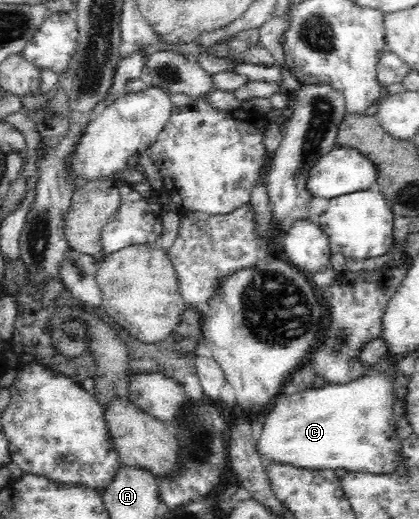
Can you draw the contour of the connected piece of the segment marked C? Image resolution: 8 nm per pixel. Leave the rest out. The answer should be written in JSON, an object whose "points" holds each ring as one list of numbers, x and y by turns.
{"points":[[374,372,374,376,362,376,346,384,327,384,319,388,308,388,308,390,302,390,290,396,276,396,276,404,266,414,266,422,256,442,255,452,258,456,262,454,262,456,272,458,274,462,292,465,296,468,310,470,345,468,350,472,369,472,370,474,390,472,390,468,394,468,394,456,398,456,398,452,394,452,394,428,390,428,390,384,386,384,386,376,378,376,378,372]]}

